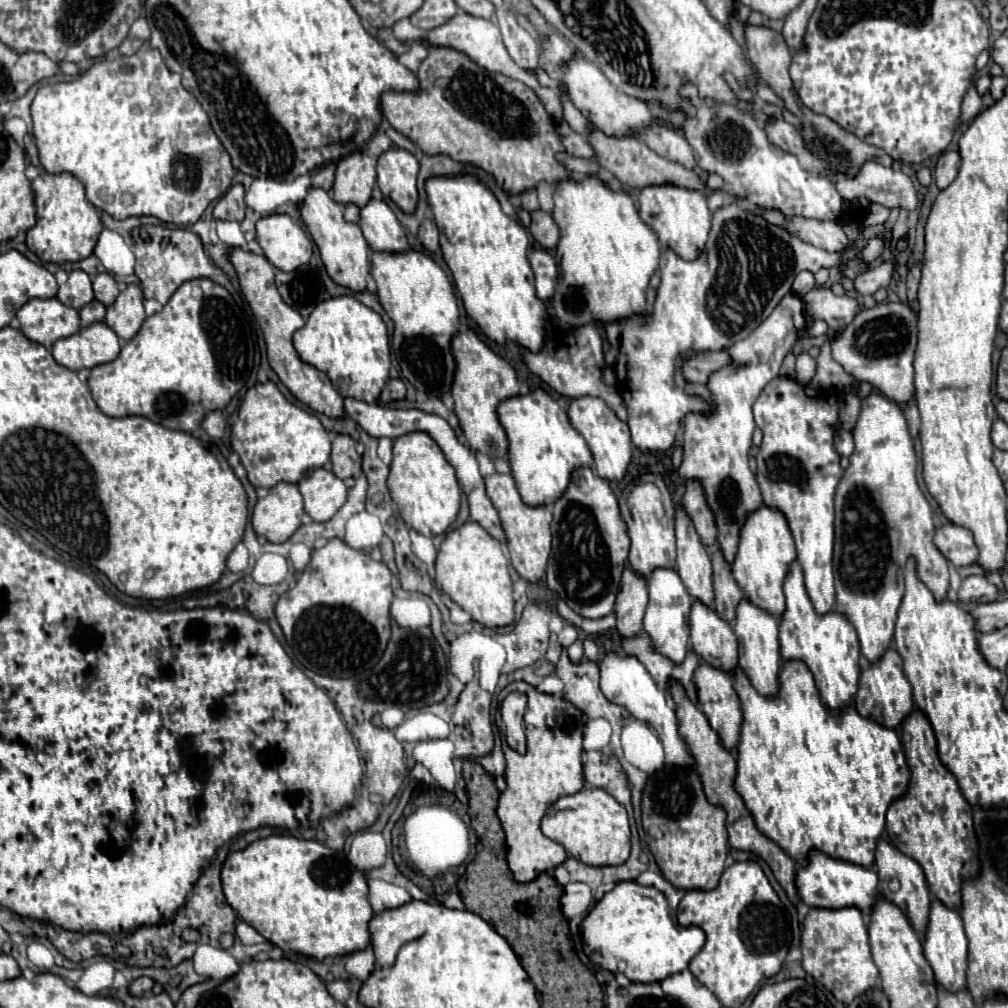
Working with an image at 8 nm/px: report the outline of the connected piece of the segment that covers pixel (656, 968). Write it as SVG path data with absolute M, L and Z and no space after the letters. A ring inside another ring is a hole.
M635 881L617 883L613 891L605 893L605 897L583 919L581 927L583 927L583 941L587 945L589 959L611 973L623 973L633 983L659 983L669 975L681 973L683 969L687 969L689 961L699 953L699 949L705 943L705 933L699 927L695 925L681 927L679 923L673 921L671 909L665 897L657 889L641 887Z

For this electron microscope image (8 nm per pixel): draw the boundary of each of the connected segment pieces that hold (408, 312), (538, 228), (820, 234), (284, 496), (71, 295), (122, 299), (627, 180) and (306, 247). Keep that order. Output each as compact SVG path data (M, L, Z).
M409 249L403 253L371 253L371 275L377 283L379 303L395 323L391 347L399 361L401 375L409 379L415 389L421 385L429 395L449 391L455 373L451 337L457 333L459 309L447 273L429 255Z
M541 209L533 211L529 231L535 237L535 241L539 241L545 249L555 249L555 245L559 241L559 227L549 213L545 213Z
M757 209L757 213L767 221L773 221L773 225L781 225L795 237L829 253L843 253L849 245L849 239L837 221L813 221L803 217L785 219L783 213L777 213L775 209Z
M277 483L269 489L267 497L259 499L251 525L257 535L267 537L271 543L287 541L301 525L303 497L295 483Z
M81 269L71 271L67 283L59 287L57 299L63 305L69 305L73 309L85 307L89 301L93 301L93 289L91 289L89 275L85 271L81 271Z
M131 283L119 293L115 303L107 307L105 323L117 333L119 339L129 341L137 335L145 317L147 315L143 309L143 291L139 285Z
M597 127L591 129L591 133L587 135L589 145L595 151L595 161L605 167L609 173L613 173L623 185L629 187L645 187L645 185L657 185L657 183L675 183L681 187L689 187L689 189L701 189L707 191L707 187L703 185L703 181L697 177L697 173L653 153L641 139L633 137L633 135L623 135L623 137L609 137L603 131L599 131Z
M269 215L257 221L257 241L263 255L281 271L295 271L309 263L313 245L289 215Z

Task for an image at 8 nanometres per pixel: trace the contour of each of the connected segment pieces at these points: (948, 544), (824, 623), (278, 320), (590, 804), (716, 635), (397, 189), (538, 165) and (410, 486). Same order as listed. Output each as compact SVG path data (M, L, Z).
M953 523L939 527L935 533L935 545L955 567L977 563L979 549L973 541L973 533L965 527Z
M795 559L789 567L789 573L783 583L785 591L785 611L779 621L779 643L781 643L781 657L783 659L801 659L811 669L817 689L821 693L823 703L839 711L849 705L857 693L857 673L859 667L859 639L853 625L841 613L825 613L819 615L813 609L813 603L803 585L801 565Z
M233 247L229 253L229 261L237 271L237 279L241 285L241 293L245 295L253 317L259 321L259 327L263 331L265 337L265 345L267 345L267 359L271 369L277 373L277 377L281 379L281 383L305 405L309 405L313 411L317 413L325 413L327 417L341 417L345 415L343 411L343 397L333 389L331 381L325 377L325 373L321 373L319 369L315 369L313 365L301 361L299 353L293 347L293 333L297 329L301 329L305 325L303 317L291 309L289 305L283 303L279 291L275 289L275 279L273 279L273 265L263 257L263 255L255 255L251 251L245 251L241 247Z
M583 787L575 795L557 799L541 821L545 837L563 845L567 855L577 857L587 865L623 865L629 857L629 817L621 803L607 791L597 787Z
M699 599L691 605L691 645L697 655L721 671L737 667L737 637L729 621L721 619L717 611Z
M391 147L377 159L377 185L387 191L389 199L405 213L415 211L417 205L417 173L419 161L413 153Z
M433 45L427 47L427 57L425 57L423 63L419 65L417 79L419 79L419 85L421 85L419 91L413 91L413 93L411 93L411 91L401 91L401 93L399 93L399 91L385 91L385 93L381 93L379 109L381 109L383 117L391 123L391 127L395 127L395 131L403 133L403 135L409 137L411 141L415 141L415 143L421 147L423 153L427 153L427 155L445 153L445 155L451 155L455 161L477 165L477 167L489 171L489 173L497 179L497 185L499 185L501 189L505 189L505 191L509 191L509 193L521 193L521 191L525 191L525 189L535 187L539 181L557 183L557 181L563 181L563 179L565 179L567 169L555 161L555 153L557 153L557 151L563 151L565 147L561 145L561 141L559 141L559 137L557 137L557 131L555 131L555 127L553 127L553 119L547 115L547 111L545 111L543 103L539 101L539 97L537 97L525 83L515 81L515 79L511 79L511 77L507 77L507 75L503 75L503 73L491 73L491 71L479 67L477 63L473 63L473 61L471 61L465 53L461 53L461 51L455 51L455 49L451 49L451 47L433 47Z
M413 431L393 441L393 461L387 487L405 525L425 537L445 533L447 527L457 519L461 489L455 469L445 459L439 445L423 431Z

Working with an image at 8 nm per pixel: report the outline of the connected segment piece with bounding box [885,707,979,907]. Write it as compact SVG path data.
M913 709L899 727L911 781L905 795L897 797L887 809L887 837L907 857L915 859L923 871L933 897L941 897L945 905L961 905L961 881L977 877L979 857L977 839L973 837L973 813L963 797L957 779L939 761L937 739L933 727L921 709Z

